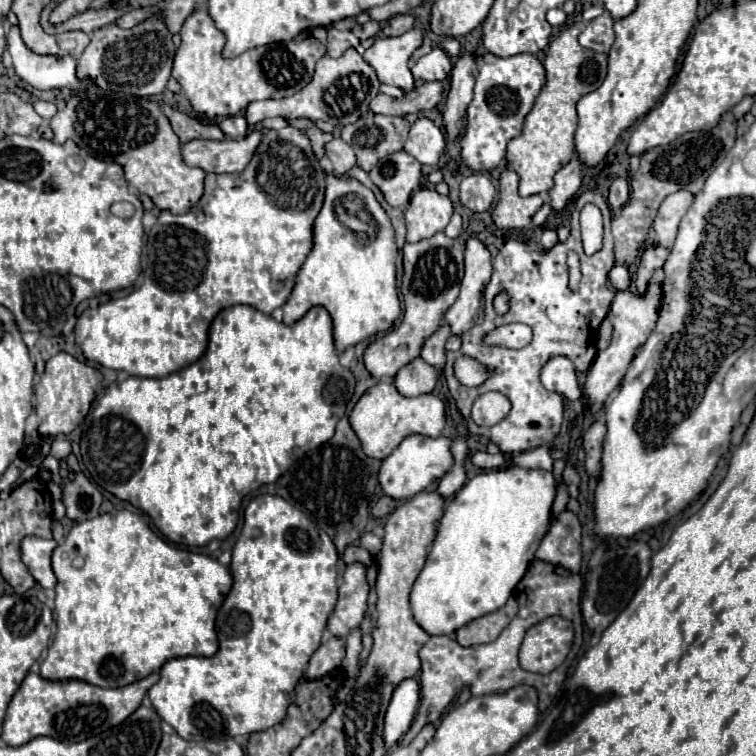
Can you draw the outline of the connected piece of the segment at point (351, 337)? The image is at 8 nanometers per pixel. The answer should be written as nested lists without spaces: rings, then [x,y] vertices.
[[[326,175],[324,205],[312,227],[312,251],[302,263],[294,289],[282,307],[284,323],[296,323],[316,305],[326,307],[334,321],[338,351],[390,329],[402,313],[396,291],[396,251],[390,217],[374,193],[358,179]]]

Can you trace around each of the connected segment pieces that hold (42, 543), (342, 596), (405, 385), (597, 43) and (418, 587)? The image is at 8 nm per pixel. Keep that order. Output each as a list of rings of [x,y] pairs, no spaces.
[[[26,537],[22,541],[22,561],[30,569],[36,583],[40,583],[44,589],[56,587],[56,575],[50,565],[50,557],[52,557],[54,547],[56,547],[54,539]]]
[[[352,563],[342,579],[344,581],[338,587],[338,603],[326,623],[328,633],[338,639],[346,639],[350,631],[360,627],[368,609],[366,569],[360,563]]]
[[[418,357],[394,375],[394,385],[404,397],[418,397],[424,393],[432,393],[432,389],[436,387],[436,379],[438,371]]]
[[[606,13],[586,23],[586,29],[580,33],[580,45],[598,53],[608,53],[614,43],[614,19]]]
[[[510,465],[470,479],[448,503],[430,555],[410,591],[416,623],[428,635],[452,635],[464,623],[504,607],[548,531],[554,497],[554,477],[542,469]]]

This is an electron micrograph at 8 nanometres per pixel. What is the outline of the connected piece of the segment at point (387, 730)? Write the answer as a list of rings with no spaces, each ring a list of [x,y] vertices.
[[[414,677],[404,679],[392,693],[390,705],[384,715],[384,745],[388,749],[396,745],[398,739],[412,725],[412,719],[418,709],[418,701],[420,701],[420,685]]]

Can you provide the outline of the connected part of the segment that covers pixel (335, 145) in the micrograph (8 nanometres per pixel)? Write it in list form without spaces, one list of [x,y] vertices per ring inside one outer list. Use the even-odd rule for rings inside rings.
[[[334,137],[332,141],[328,141],[324,145],[326,149],[326,157],[330,159],[334,173],[344,175],[352,165],[356,165],[356,155],[352,151],[352,147],[348,143],[344,143],[340,137]]]

